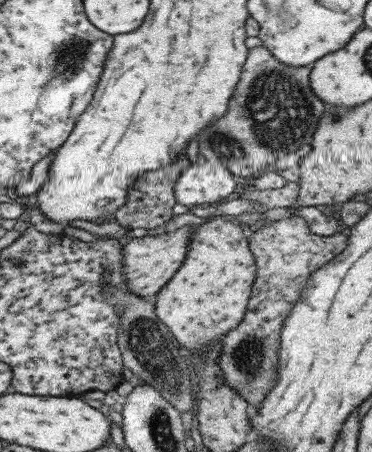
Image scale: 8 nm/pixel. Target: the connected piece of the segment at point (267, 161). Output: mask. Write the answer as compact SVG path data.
M262 46L247 50L246 62L240 72L240 80L228 100L226 114L212 122L214 128L206 128L198 134L198 152L210 160L224 163L233 176L259 176L264 172L276 170L274 160L287 152L294 152L301 144L310 144L312 130L324 110L322 102L312 94L309 86L310 65L300 68L284 66L276 62L268 50Z

